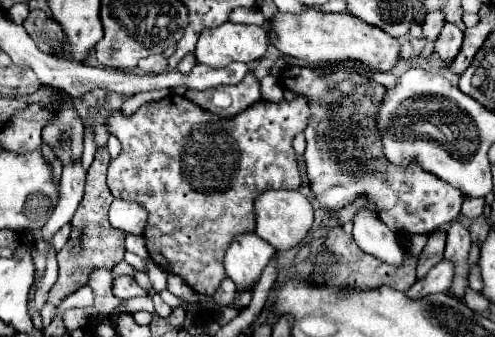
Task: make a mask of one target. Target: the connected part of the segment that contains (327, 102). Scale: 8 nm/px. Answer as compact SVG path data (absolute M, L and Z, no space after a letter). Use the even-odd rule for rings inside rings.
M334 63L334 65L318 65L318 67L328 67L330 71L326 75L320 75L312 67L292 67L286 65L280 83L284 89L294 91L296 95L304 95L310 105L310 121L306 127L306 153L304 153L304 163L306 163L306 177L310 183L310 189L320 203L320 207L326 213L338 211L352 203L358 197L366 197L370 203L374 203L378 217L396 233L432 233L434 229L442 227L444 223L450 223L452 219L458 217L460 205L464 195L454 189L450 183L438 179L432 173L426 173L418 161L408 163L406 167L392 165L382 151L382 133L376 127L376 117L378 111L384 103L386 87L372 81L370 77L362 75L356 65L350 63ZM290 71L296 71L290 75Z

